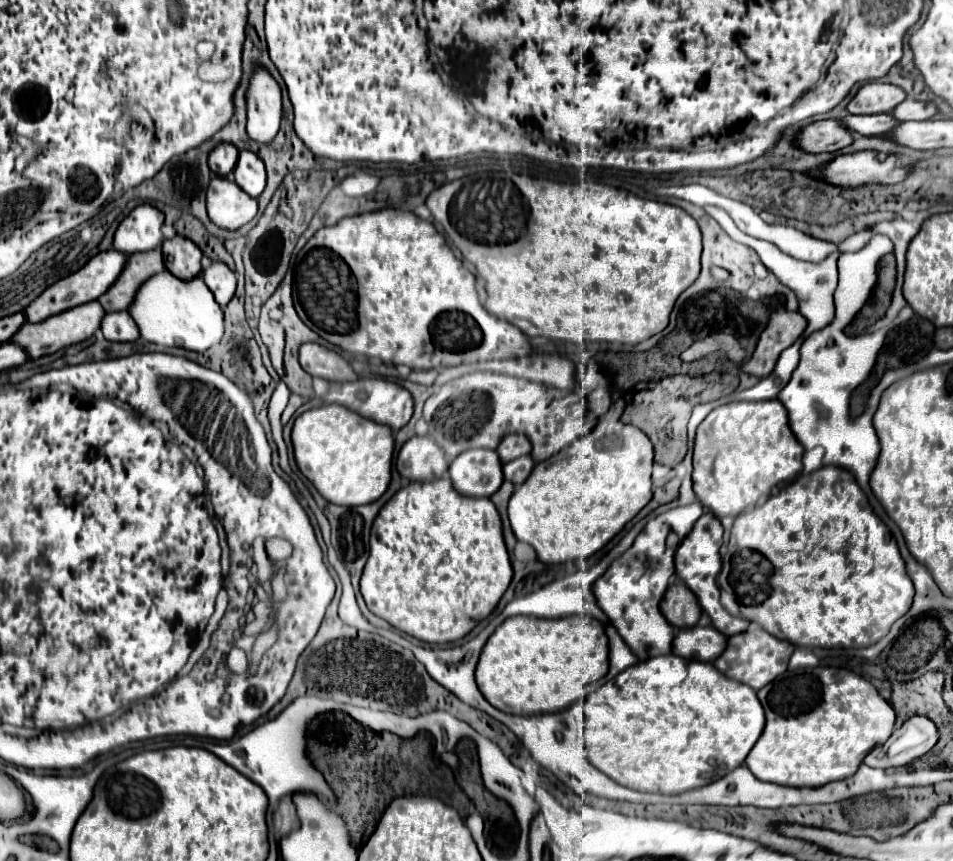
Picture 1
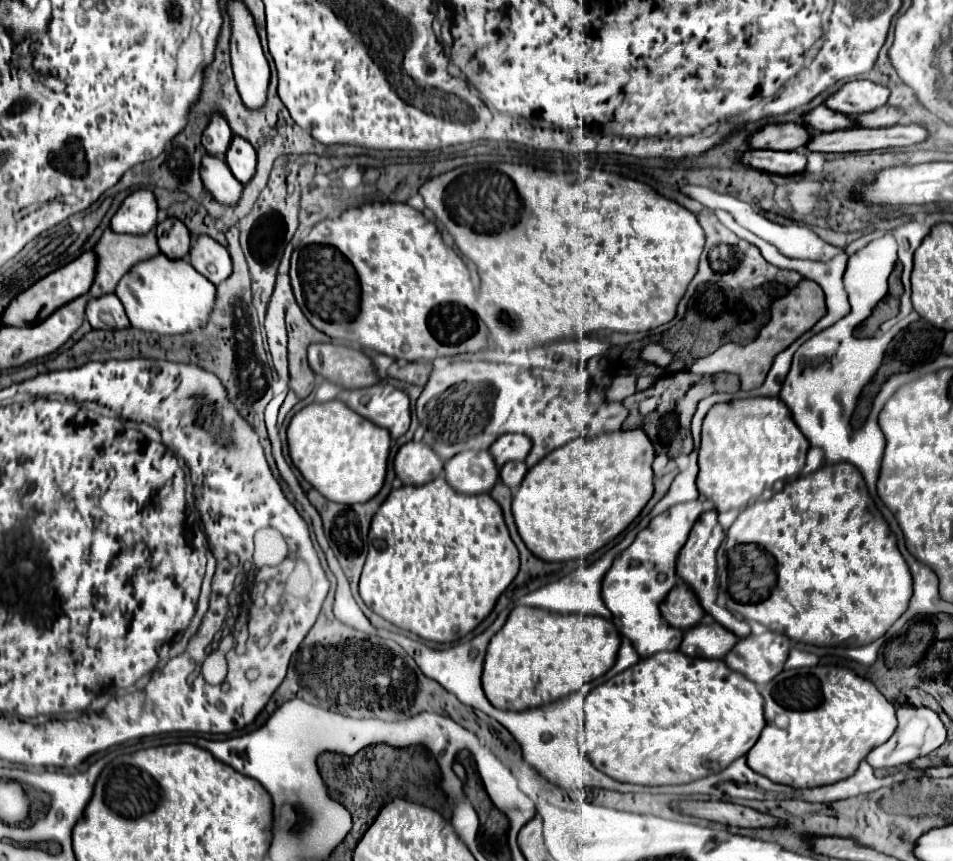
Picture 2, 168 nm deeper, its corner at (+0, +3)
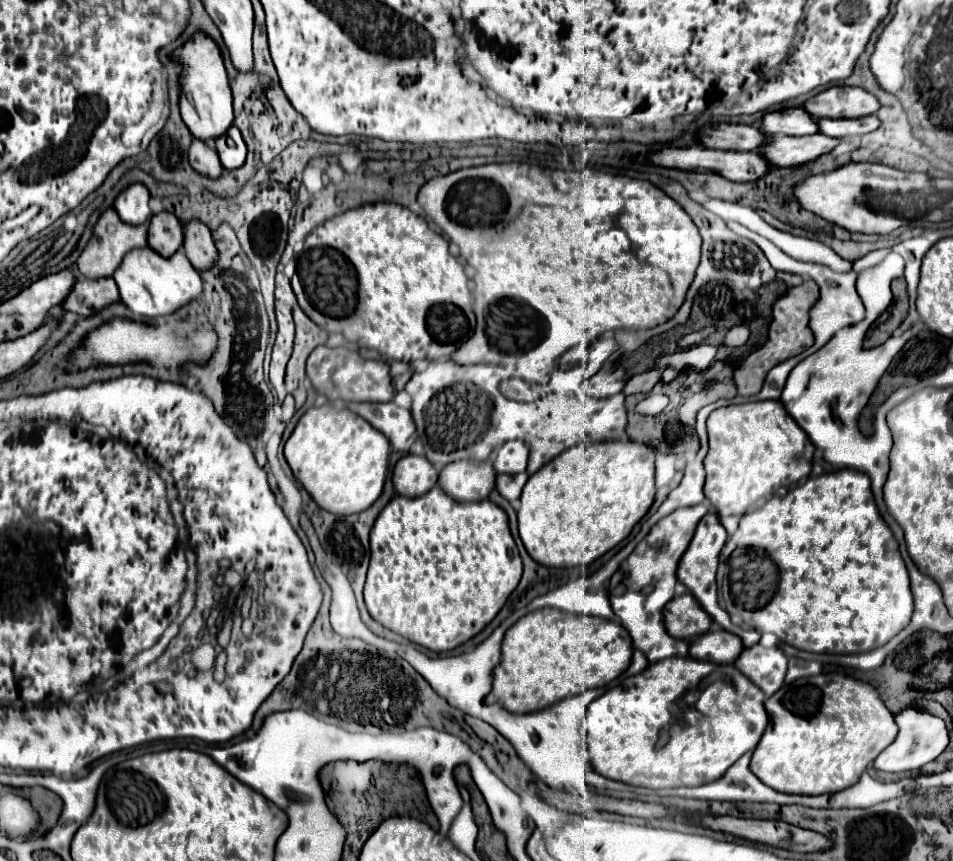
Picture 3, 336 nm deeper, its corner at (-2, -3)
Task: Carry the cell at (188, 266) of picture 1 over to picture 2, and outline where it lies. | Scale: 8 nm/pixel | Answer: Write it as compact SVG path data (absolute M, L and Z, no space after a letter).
M166 218L156 226L160 252L168 258L186 258L190 250L190 232L178 218Z

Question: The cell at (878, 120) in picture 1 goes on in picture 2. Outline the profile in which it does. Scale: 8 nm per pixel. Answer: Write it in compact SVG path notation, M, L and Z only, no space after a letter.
M816 106L810 112L806 112L802 116L802 124L806 124L808 130L812 132L832 132L832 130L856 126L854 120L850 120L848 116L832 112L830 108L824 108L824 106Z

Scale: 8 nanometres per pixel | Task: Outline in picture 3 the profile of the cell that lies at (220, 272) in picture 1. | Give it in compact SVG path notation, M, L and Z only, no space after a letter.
M192 220L184 234L184 250L188 260L198 272L212 270L216 266L218 250L212 240L212 232L198 220Z

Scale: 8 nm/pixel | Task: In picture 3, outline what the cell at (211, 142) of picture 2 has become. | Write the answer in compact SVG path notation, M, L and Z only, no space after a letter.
M194 34L174 54L184 64L182 96L180 96L180 112L182 112L184 124L190 128L194 138L202 142L224 136L228 128L232 126L234 116L232 116L232 94L228 86L228 76L226 76L222 54L216 42L208 38L206 34Z

